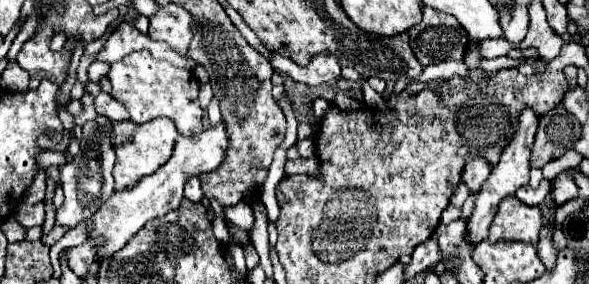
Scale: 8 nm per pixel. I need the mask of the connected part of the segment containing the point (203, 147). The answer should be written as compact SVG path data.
M223 120L215 126L205 128L199 136L179 136L175 142L173 156L167 164L163 164L157 172L143 176L133 188L113 192L113 196L107 202L103 202L103 206L93 214L95 228L89 236L105 236L105 244L99 248L99 258L111 256L113 252L121 250L131 240L131 236L137 230L141 230L149 220L165 216L169 210L179 208L183 200L185 182L193 176L201 176L203 172L213 172L215 168L219 168L223 162L223 154L227 150L227 142L229 138Z

